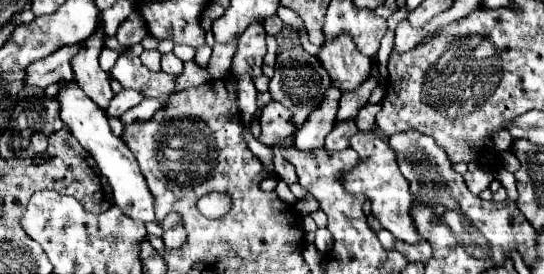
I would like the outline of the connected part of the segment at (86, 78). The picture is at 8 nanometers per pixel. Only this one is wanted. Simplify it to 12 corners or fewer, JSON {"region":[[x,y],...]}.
{"region":[[103,21],[71,59],[77,85],[101,109],[113,91],[99,67]]}

